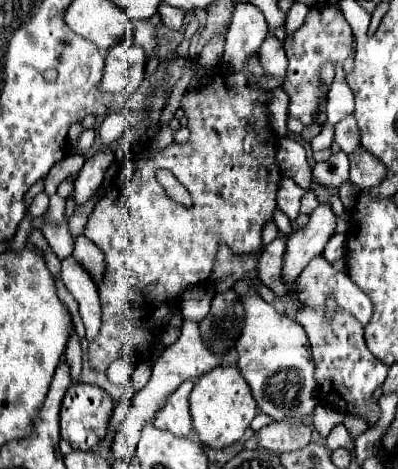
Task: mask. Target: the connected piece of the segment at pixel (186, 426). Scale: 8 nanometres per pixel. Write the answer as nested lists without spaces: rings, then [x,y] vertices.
[[[185,381],[167,397],[167,403],[159,409],[159,415],[155,415],[155,421],[153,421],[157,429],[165,429],[181,437],[191,433],[193,425],[191,425],[189,403],[187,403],[191,389],[193,389],[193,381]]]

